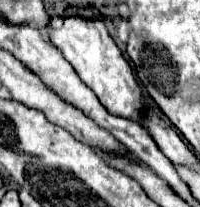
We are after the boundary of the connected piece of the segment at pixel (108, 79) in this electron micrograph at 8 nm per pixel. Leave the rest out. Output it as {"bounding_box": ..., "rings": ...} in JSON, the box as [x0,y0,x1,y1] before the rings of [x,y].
{"bounding_box":[49,18,147,122],"rings":[[[65,18],[61,30],[51,30],[49,34],[53,46],[57,46],[65,60],[73,66],[77,76],[95,92],[99,102],[113,114],[125,116],[127,120],[141,122],[141,112],[147,112],[147,104],[143,102],[143,92],[137,80],[133,78],[133,70],[113,38],[107,32],[107,26],[101,20],[85,20],[85,18]]]}

